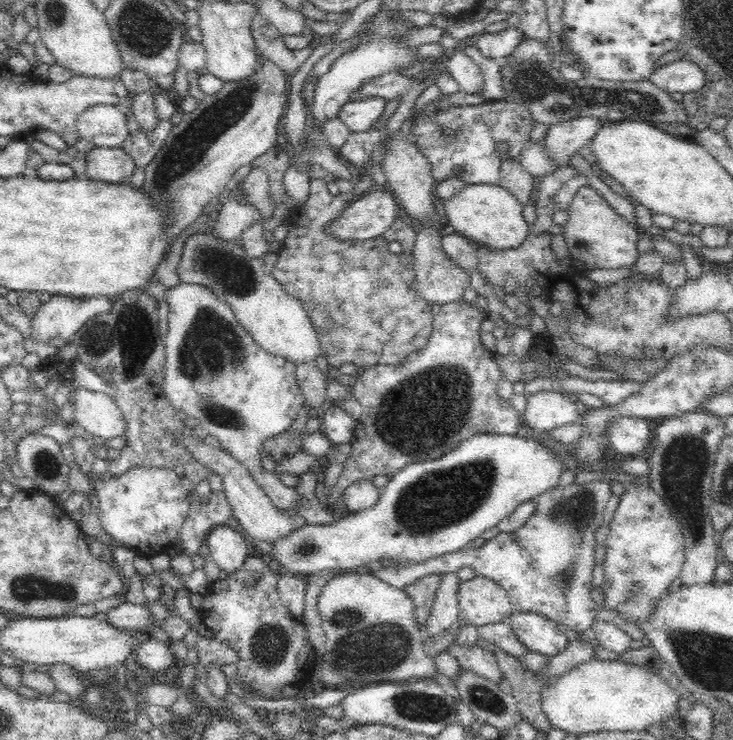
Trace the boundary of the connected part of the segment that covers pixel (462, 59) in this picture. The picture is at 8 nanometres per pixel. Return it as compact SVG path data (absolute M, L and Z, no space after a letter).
M454 51L452 56L445 60L445 67L459 84L459 90L468 94L482 94L484 90L484 78L480 67L476 65L466 53Z

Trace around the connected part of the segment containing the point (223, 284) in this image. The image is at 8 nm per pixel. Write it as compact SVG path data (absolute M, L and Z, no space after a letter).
M207 229L188 236L177 273L182 283L205 286L216 298L225 302L232 309L238 324L258 346L299 366L315 361L321 354L321 346L300 299L288 295L272 274L277 255L277 252L271 252L260 258L250 258L235 240L224 241Z

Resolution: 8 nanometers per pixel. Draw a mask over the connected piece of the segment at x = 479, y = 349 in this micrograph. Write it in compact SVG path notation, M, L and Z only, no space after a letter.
M460 299L456 302L448 302L446 304L432 305L432 330L430 332L427 343L424 348L409 354L405 362L400 362L395 365L377 365L370 368L363 368L360 377L356 377L355 386L350 396L354 398L363 409L363 414L360 419L357 419L357 426L353 435L353 452L352 455L344 462L343 469L338 477L338 481L333 487L320 487L320 494L323 502L331 510L332 514L337 514L344 510L345 503L343 502L344 490L352 484L356 484L358 480L371 480L374 476L388 476L391 477L397 471L402 470L404 466L415 462L426 462L430 459L437 459L444 454L448 454L450 450L457 448L463 441L468 440L475 435L480 434L500 434L517 436L519 429L522 426L522 416L509 404L508 401L500 399L497 392L498 384L501 380L501 373L497 363L495 362L495 355L488 350L480 342L480 323L487 318L483 310L479 310L476 305L467 303Z

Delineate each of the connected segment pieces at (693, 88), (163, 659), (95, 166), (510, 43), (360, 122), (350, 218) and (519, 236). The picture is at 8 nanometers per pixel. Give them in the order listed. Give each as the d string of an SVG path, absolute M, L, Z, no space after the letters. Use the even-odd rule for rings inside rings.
M688 60L674 61L655 69L650 76L650 80L660 90L670 94L698 92L706 84L704 72Z
M151 638L136 649L134 658L138 666L152 672L170 669L176 663L176 657L169 641L159 642Z
M94 147L91 151L84 153L81 157L87 161L85 178L98 182L109 182L110 184L130 182L135 165L132 158L121 147Z
M512 26L496 34L486 33L477 39L475 46L482 53L482 56L503 61L512 54L512 50L518 44L523 42L523 33Z
M380 97L358 98L356 101L344 104L336 116L344 121L350 132L370 131L370 126L384 114L386 101Z
M375 186L354 199L326 228L340 242L371 241L392 226L399 208L389 187Z
M499 184L465 185L450 200L439 202L443 220L463 237L494 250L518 248L529 235L528 222L522 215L523 206L516 197Z

